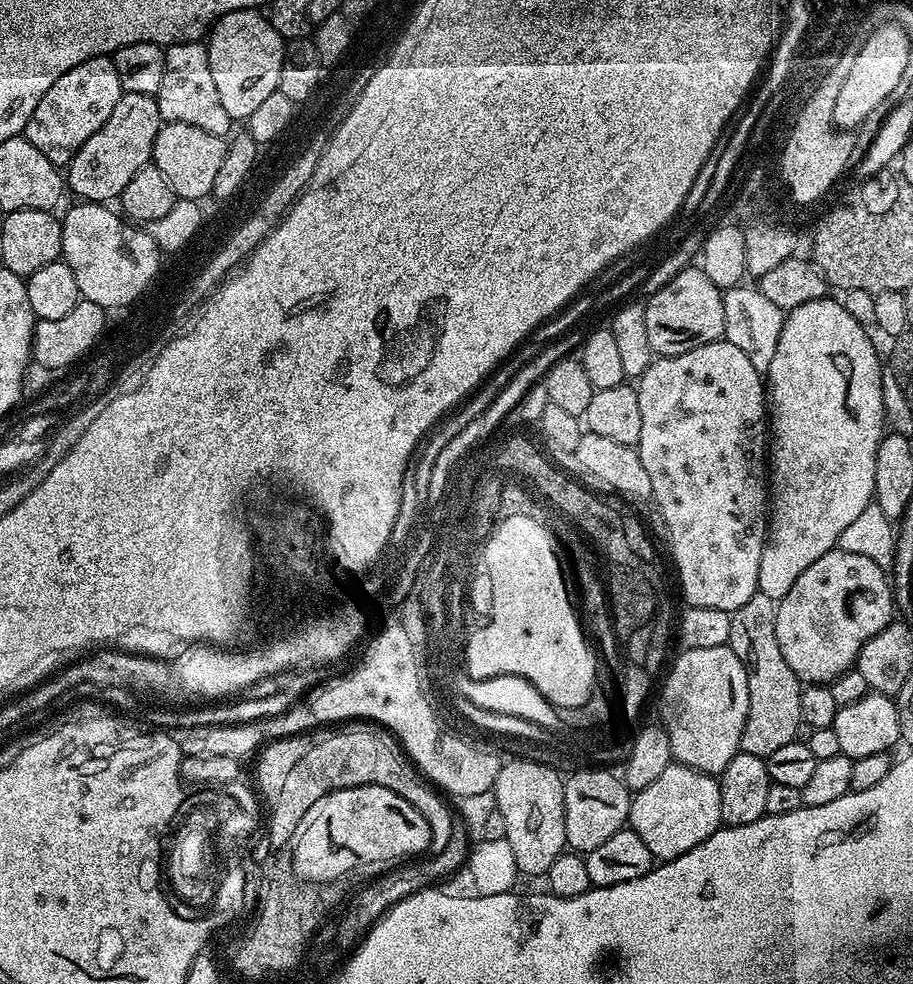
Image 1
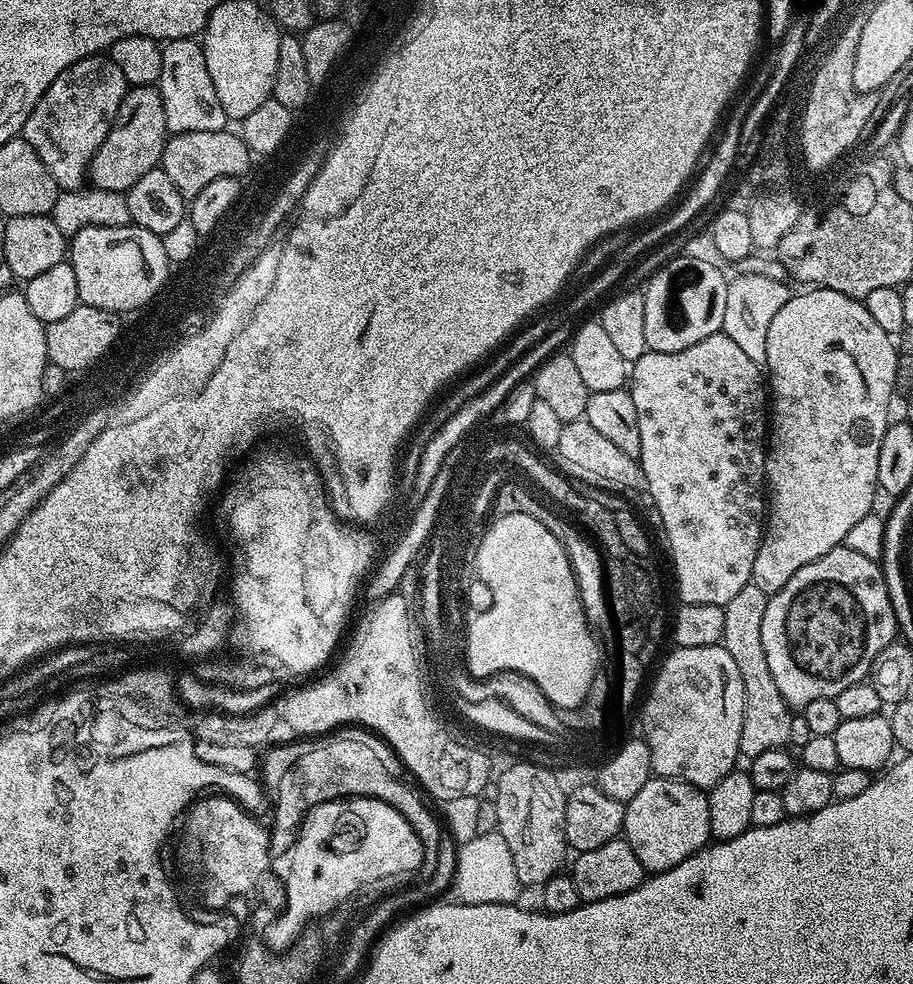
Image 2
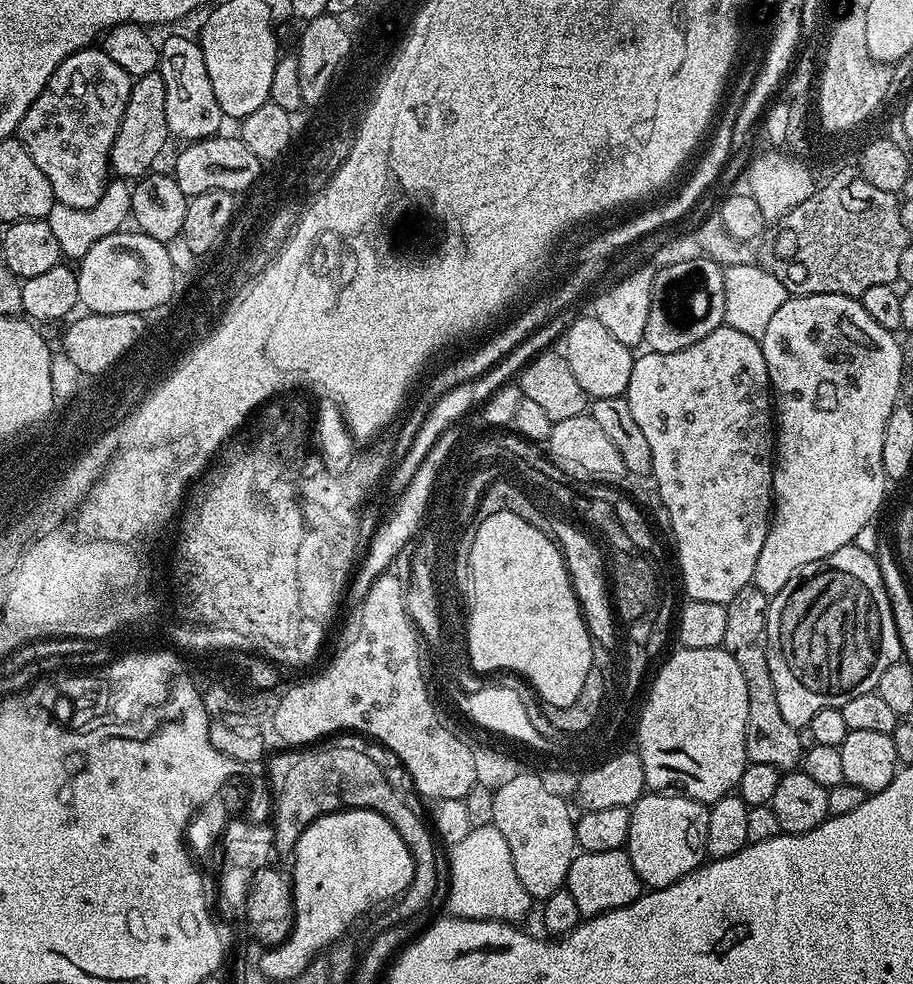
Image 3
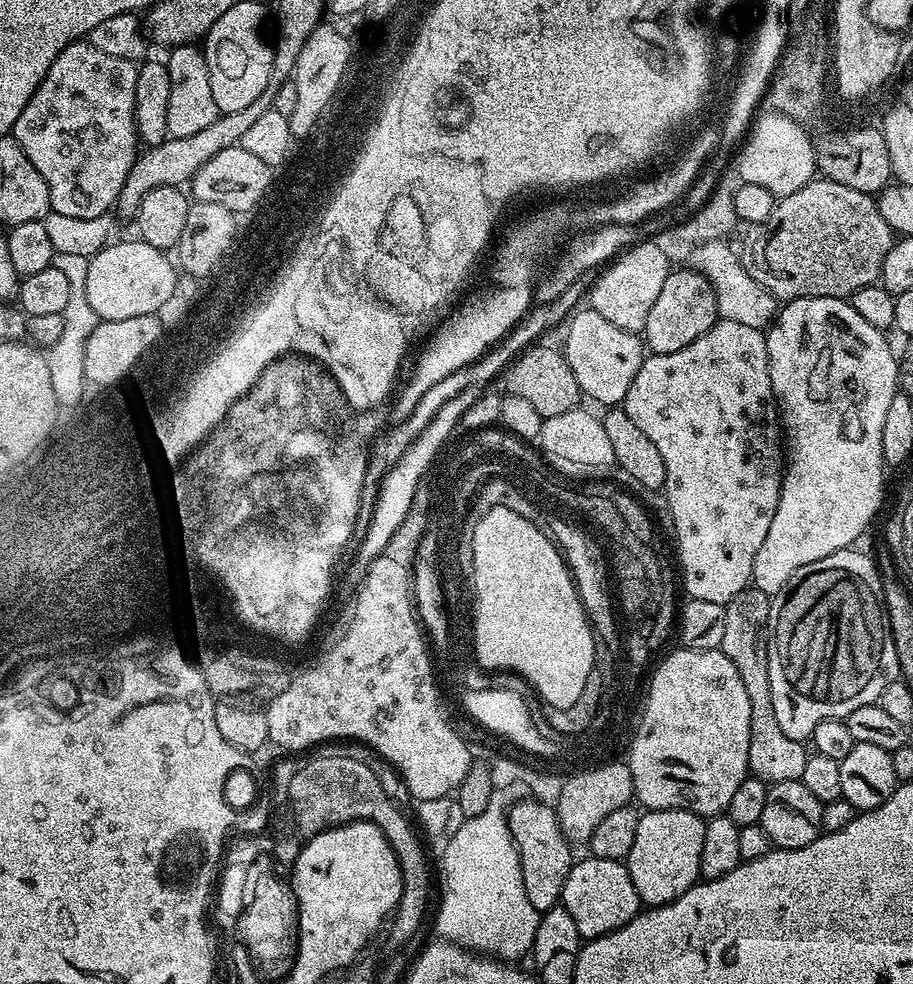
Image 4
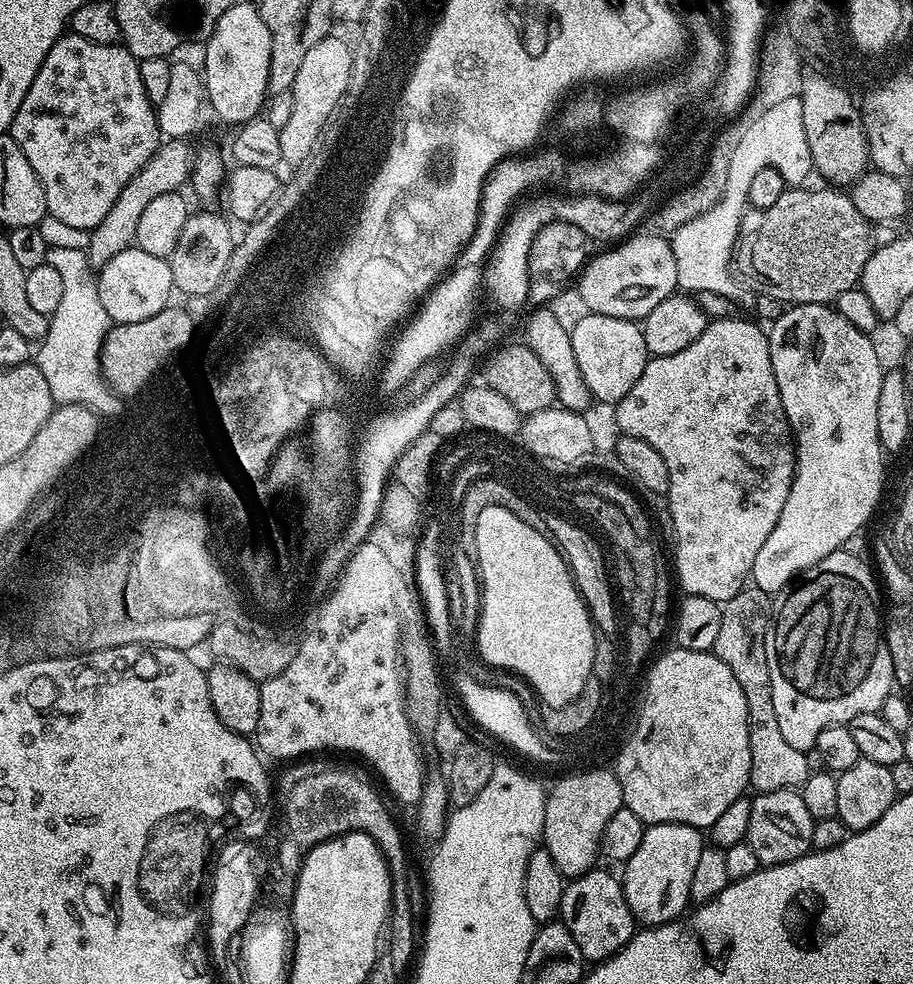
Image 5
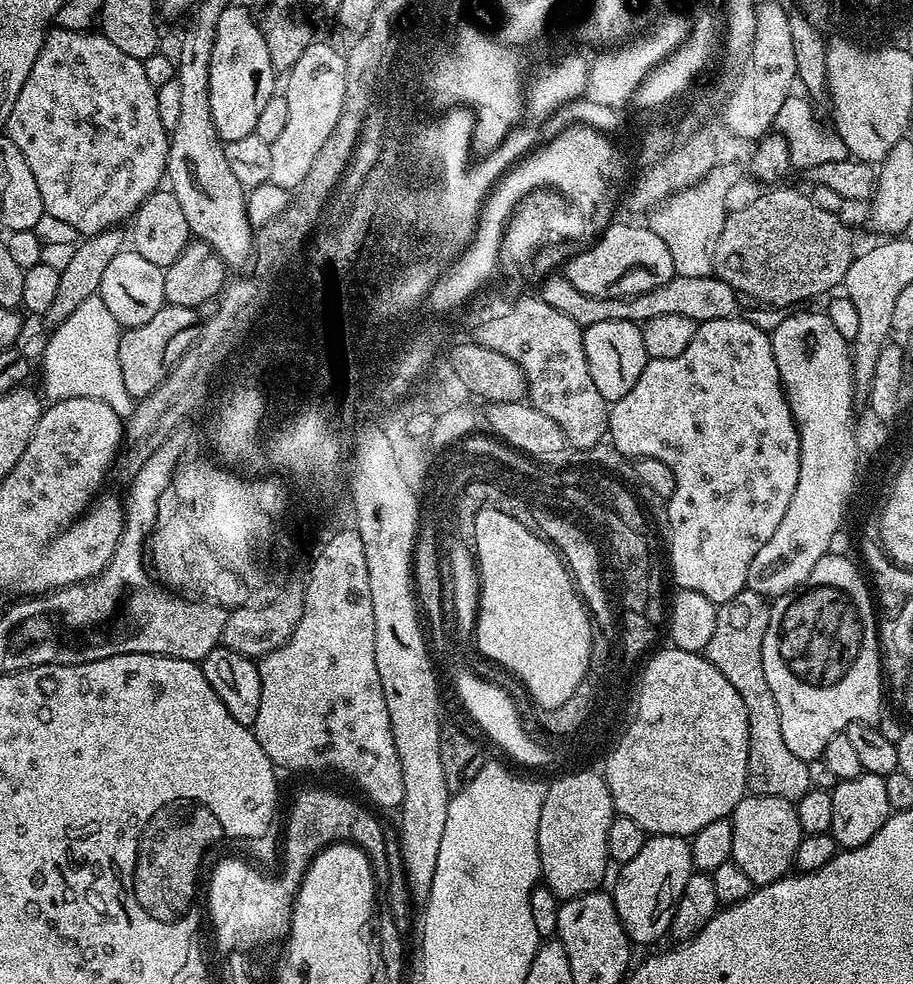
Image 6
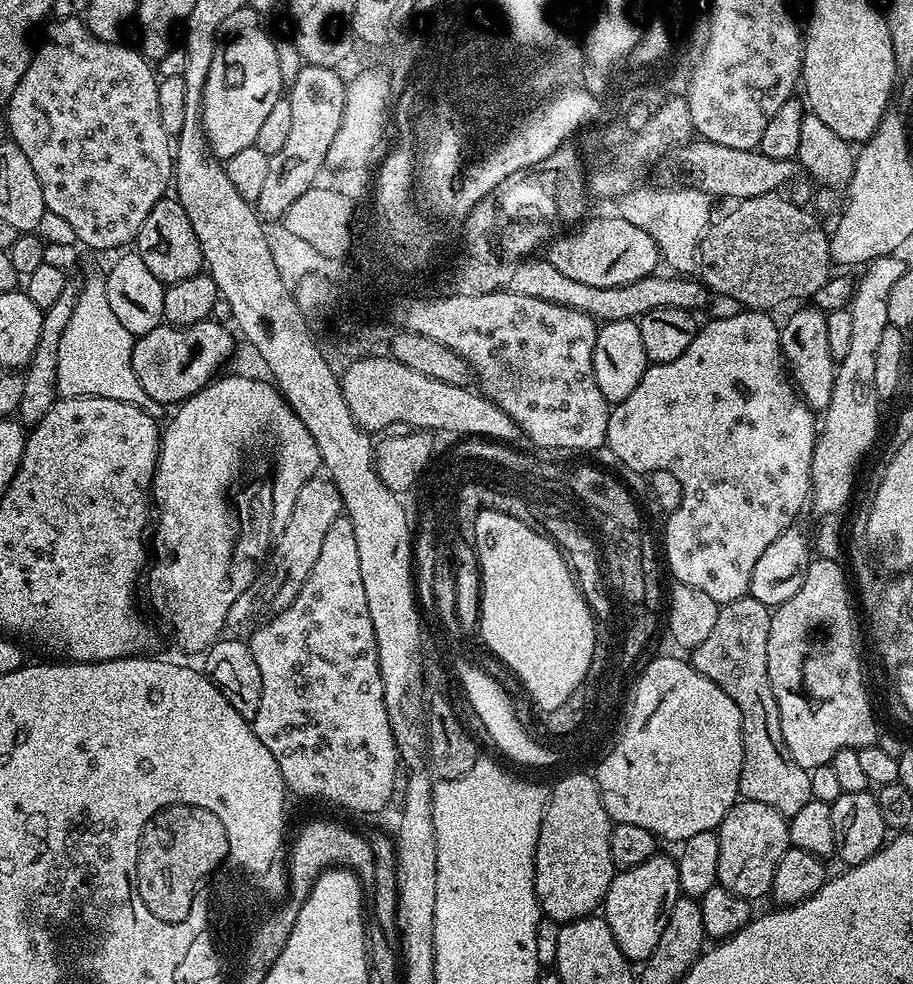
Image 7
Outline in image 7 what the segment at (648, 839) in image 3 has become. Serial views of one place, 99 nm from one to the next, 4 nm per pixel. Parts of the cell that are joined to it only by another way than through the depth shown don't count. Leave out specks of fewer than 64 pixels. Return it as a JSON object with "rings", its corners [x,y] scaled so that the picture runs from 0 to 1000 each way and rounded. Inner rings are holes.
{"rings":[[[715,868],[699,880],[676,885],[668,896],[668,904],[664,904],[659,930],[668,941],[668,949],[673,949],[673,957],[677,957],[677,965],[681,965],[689,978],[704,978],[716,970],[729,933],[734,933],[734,924],[747,909],[739,873],[735,869],[723,869]]]}

